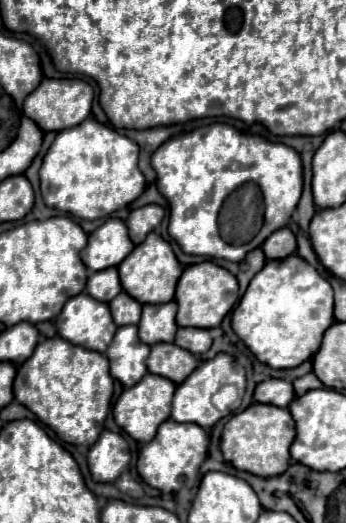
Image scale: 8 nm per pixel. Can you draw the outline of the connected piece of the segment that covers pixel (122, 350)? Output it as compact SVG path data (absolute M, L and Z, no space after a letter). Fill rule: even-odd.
M129 324L125 328L117 328L117 334L105 352L113 364L111 376L117 378L123 386L137 384L137 380L141 380L141 376L147 372L145 360L149 352L151 348L137 336L137 326Z

